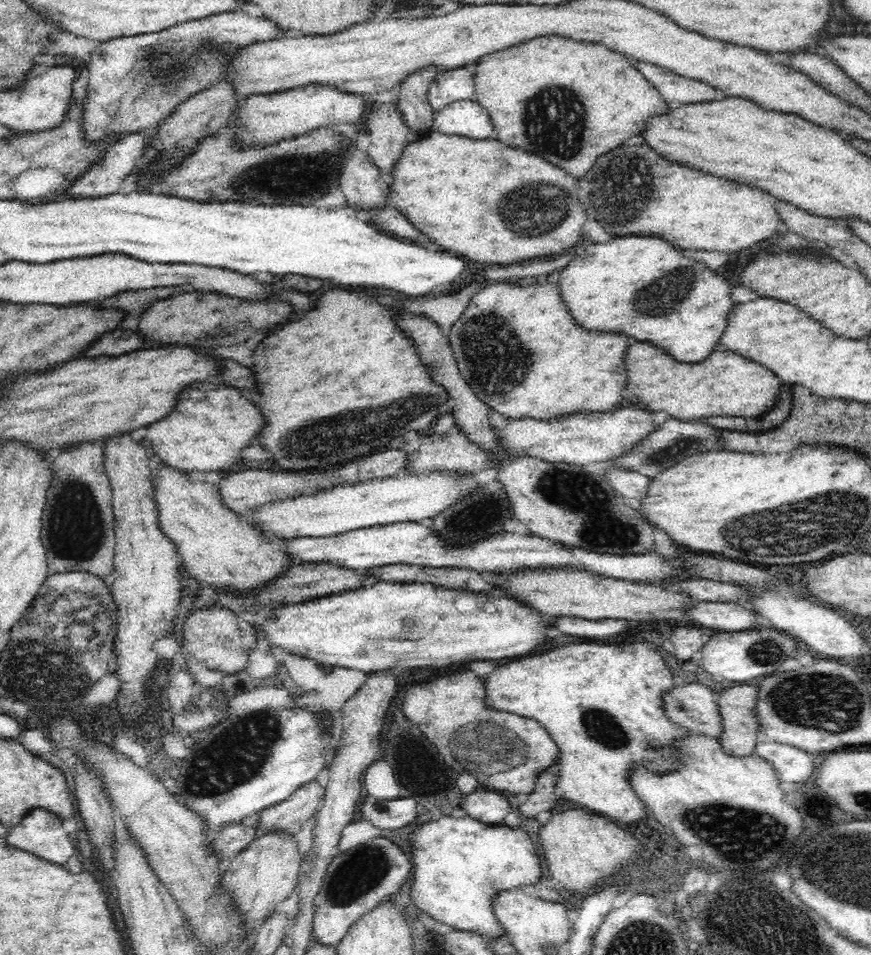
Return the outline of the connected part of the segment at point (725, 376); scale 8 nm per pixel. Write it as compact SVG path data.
M636 342L626 352L626 384L647 410L666 412L676 420L700 421L709 416L740 416L753 419L763 416L778 400L782 382L762 368L734 352L712 352L698 364L682 364L666 356L660 348Z

